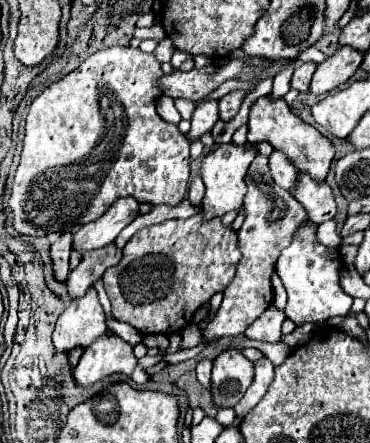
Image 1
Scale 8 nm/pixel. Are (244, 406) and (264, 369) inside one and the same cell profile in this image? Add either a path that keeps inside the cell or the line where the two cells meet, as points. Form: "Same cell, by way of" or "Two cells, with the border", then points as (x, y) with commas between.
Same cell, by way of (259, 388)

